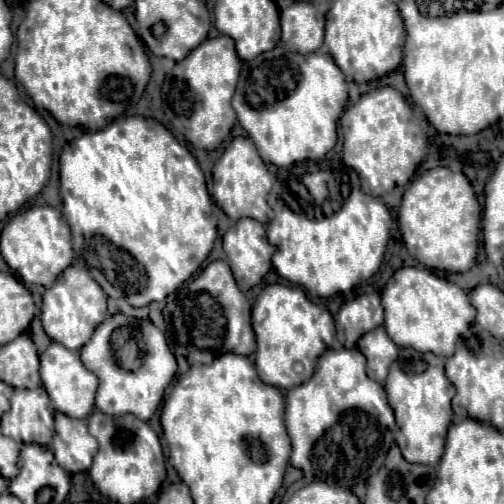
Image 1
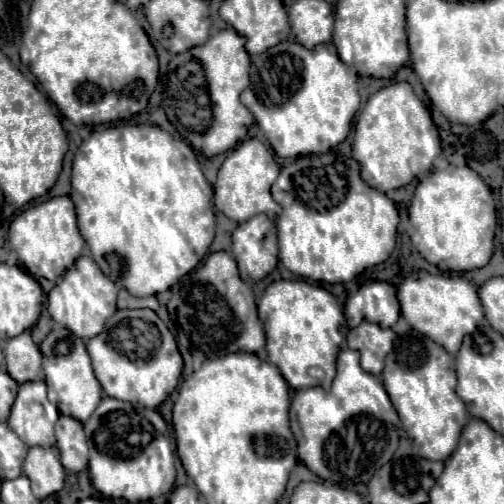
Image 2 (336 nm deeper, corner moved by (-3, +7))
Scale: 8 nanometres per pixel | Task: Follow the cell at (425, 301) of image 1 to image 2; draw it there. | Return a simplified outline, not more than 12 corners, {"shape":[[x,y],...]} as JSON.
{"shape":[[418,270],[398,286],[404,320],[450,354],[484,318],[478,288]]}

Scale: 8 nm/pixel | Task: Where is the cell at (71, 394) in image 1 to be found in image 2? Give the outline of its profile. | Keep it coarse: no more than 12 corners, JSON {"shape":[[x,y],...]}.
{"shape":[[56,326],[40,344],[48,396],[86,422],[102,398],[84,340]]}

